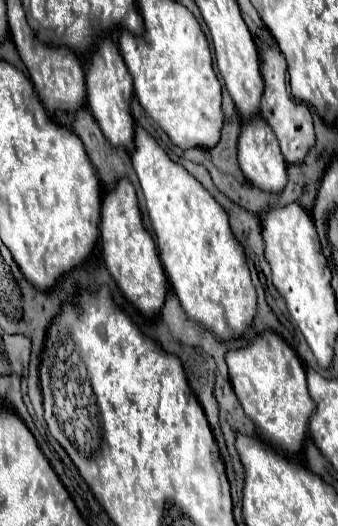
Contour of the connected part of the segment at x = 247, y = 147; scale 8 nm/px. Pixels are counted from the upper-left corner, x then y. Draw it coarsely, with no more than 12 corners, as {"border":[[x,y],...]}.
{"border":[[262,116],[242,122],[238,162],[252,186],[282,192],[286,160]]}

